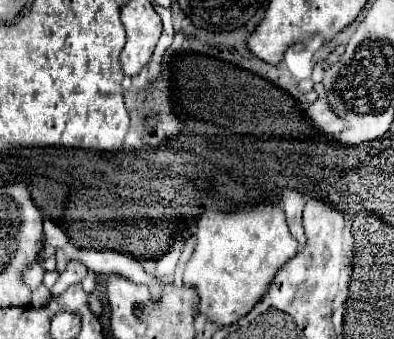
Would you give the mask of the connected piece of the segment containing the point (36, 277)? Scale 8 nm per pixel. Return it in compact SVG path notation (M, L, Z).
M34 262L32 266L28 266L24 270L24 274L22 274L22 278L24 278L24 282L26 282L26 286L30 290L36 290L42 284L42 276L44 276L44 270L42 270L42 266L38 262Z

